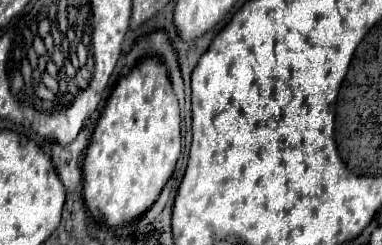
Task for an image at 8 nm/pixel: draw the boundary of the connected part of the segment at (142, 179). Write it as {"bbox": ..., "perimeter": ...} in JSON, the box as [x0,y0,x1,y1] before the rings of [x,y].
{"bbox":[82,58,180,228],"perimeter":[[[146,58],[118,82],[86,148],[82,196],[96,224],[118,228],[150,210],[176,168],[180,138],[180,108],[168,72],[158,58]]]}

